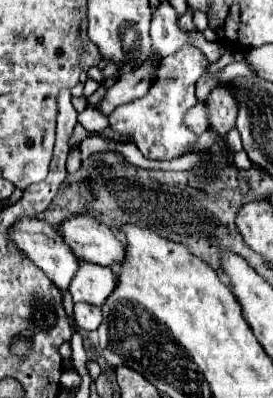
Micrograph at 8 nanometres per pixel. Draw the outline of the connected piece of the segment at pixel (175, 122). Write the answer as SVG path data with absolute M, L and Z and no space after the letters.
M186 44L176 54L160 62L158 80L150 92L138 100L122 104L110 114L110 128L138 146L138 150L152 160L172 160L184 156L194 148L198 136L184 124L184 116L196 106L196 82L206 72L208 58L192 44Z

